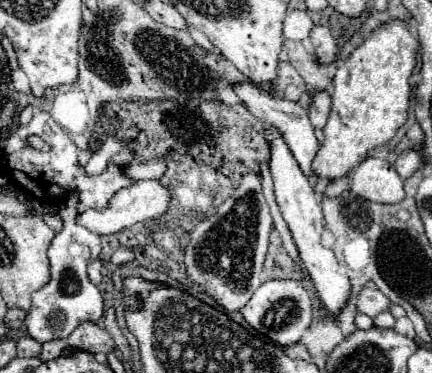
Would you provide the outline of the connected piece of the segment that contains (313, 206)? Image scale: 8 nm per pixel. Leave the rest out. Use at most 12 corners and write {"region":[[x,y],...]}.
{"region":[[280,133],[270,173],[280,213],[322,307],[338,315],[350,279],[320,243],[320,203]]}

